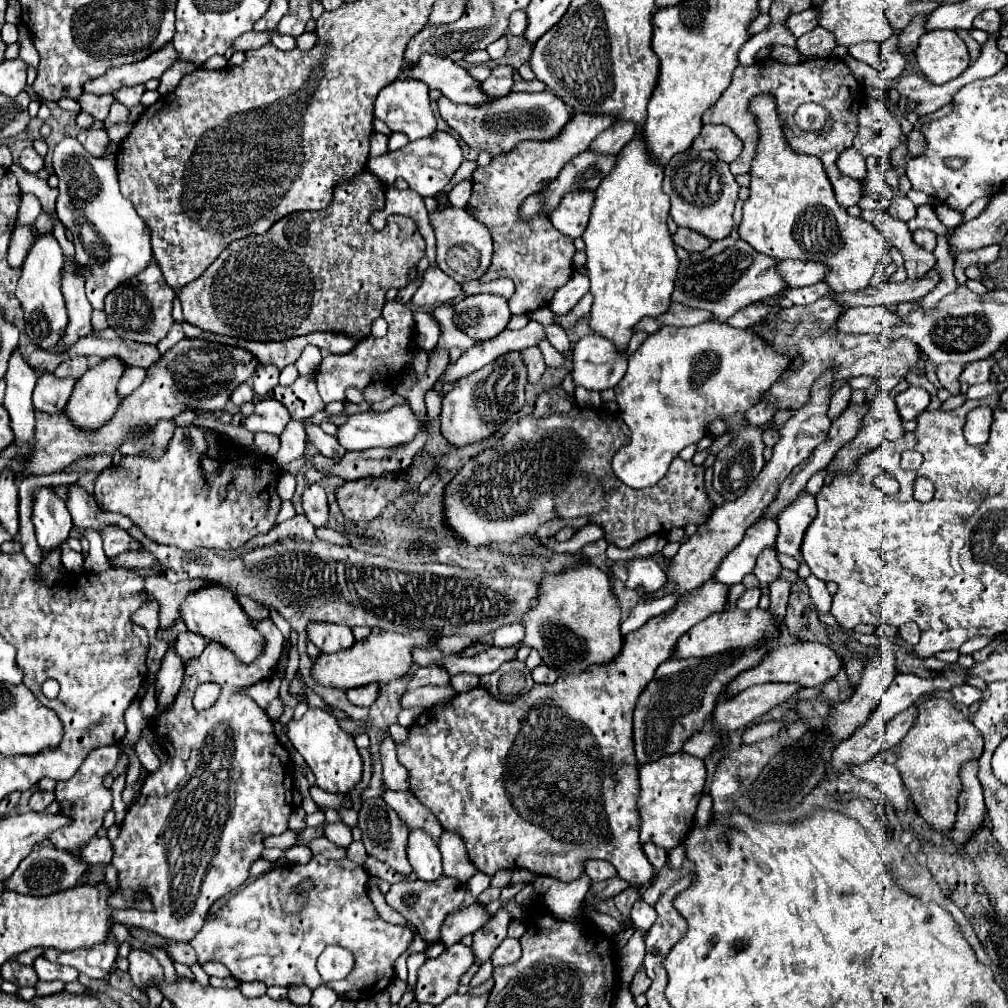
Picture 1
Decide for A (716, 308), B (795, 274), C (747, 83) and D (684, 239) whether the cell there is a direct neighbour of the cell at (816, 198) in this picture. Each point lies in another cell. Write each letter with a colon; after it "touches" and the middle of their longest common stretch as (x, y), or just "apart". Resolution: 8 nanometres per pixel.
A: touches (758, 251)
B: touches (808, 261)
C: touches (787, 145)
D: apart

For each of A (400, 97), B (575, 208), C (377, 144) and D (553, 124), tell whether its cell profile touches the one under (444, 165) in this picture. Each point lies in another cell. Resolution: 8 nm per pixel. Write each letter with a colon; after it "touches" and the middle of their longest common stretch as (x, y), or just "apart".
A: touches (423, 137)
B: apart
C: touches (380, 156)
D: touches (454, 134)

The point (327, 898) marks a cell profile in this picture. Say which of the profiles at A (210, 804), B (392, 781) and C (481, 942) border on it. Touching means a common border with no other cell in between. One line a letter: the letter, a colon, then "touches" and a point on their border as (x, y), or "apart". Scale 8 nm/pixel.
A: touches (199, 929)
B: apart
C: apart

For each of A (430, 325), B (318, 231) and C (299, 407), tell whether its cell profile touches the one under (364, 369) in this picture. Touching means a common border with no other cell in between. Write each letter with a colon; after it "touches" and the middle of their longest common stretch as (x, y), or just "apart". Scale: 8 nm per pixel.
A: touches (414, 329)
B: touches (382, 308)
C: touches (318, 390)

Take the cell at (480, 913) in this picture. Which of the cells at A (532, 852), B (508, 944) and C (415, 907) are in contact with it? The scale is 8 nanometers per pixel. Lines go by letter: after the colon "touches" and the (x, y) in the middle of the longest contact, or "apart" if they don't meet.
A: apart
B: apart
C: touches (444, 920)

